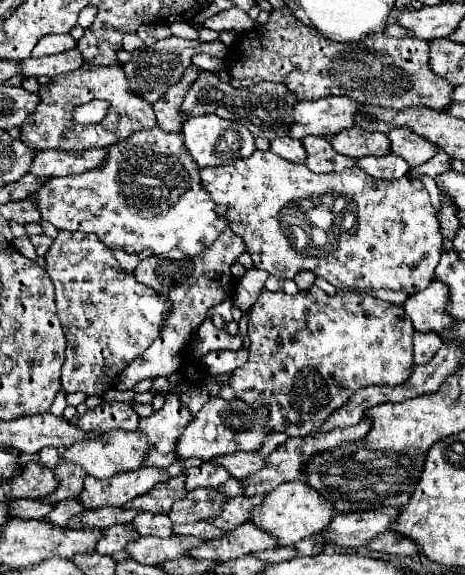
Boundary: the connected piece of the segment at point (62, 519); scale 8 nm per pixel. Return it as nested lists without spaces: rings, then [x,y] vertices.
[[[65,499],[65,501],[57,503],[57,511],[53,511],[51,517],[47,517],[47,521],[53,525],[65,527],[73,517],[81,515],[83,511],[87,511],[87,507],[83,507],[83,503],[79,503],[77,499]]]

